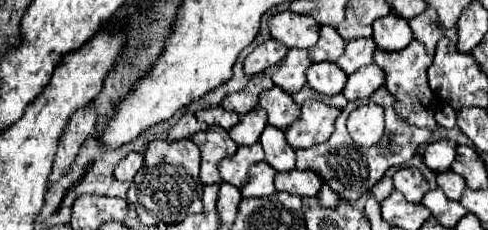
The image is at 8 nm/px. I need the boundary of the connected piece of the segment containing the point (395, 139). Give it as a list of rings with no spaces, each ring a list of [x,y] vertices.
[[[379,87],[379,91],[375,91],[369,101],[379,103],[385,107],[385,135],[383,139],[377,143],[377,147],[371,149],[363,149],[359,145],[355,145],[355,141],[349,137],[347,129],[345,129],[345,121],[347,115],[357,109],[363,101],[351,101],[339,115],[337,123],[335,123],[335,133],[329,137],[327,143],[321,143],[319,147],[309,147],[309,149],[297,149],[297,169],[309,169],[315,171],[339,197],[347,199],[347,201],[355,201],[361,195],[365,195],[373,185],[377,185],[383,177],[383,173],[393,167],[393,165],[405,165],[413,155],[415,149],[423,143],[427,143],[431,139],[431,131],[427,127],[411,127],[405,119],[401,119],[395,113],[395,97],[385,89]]]

